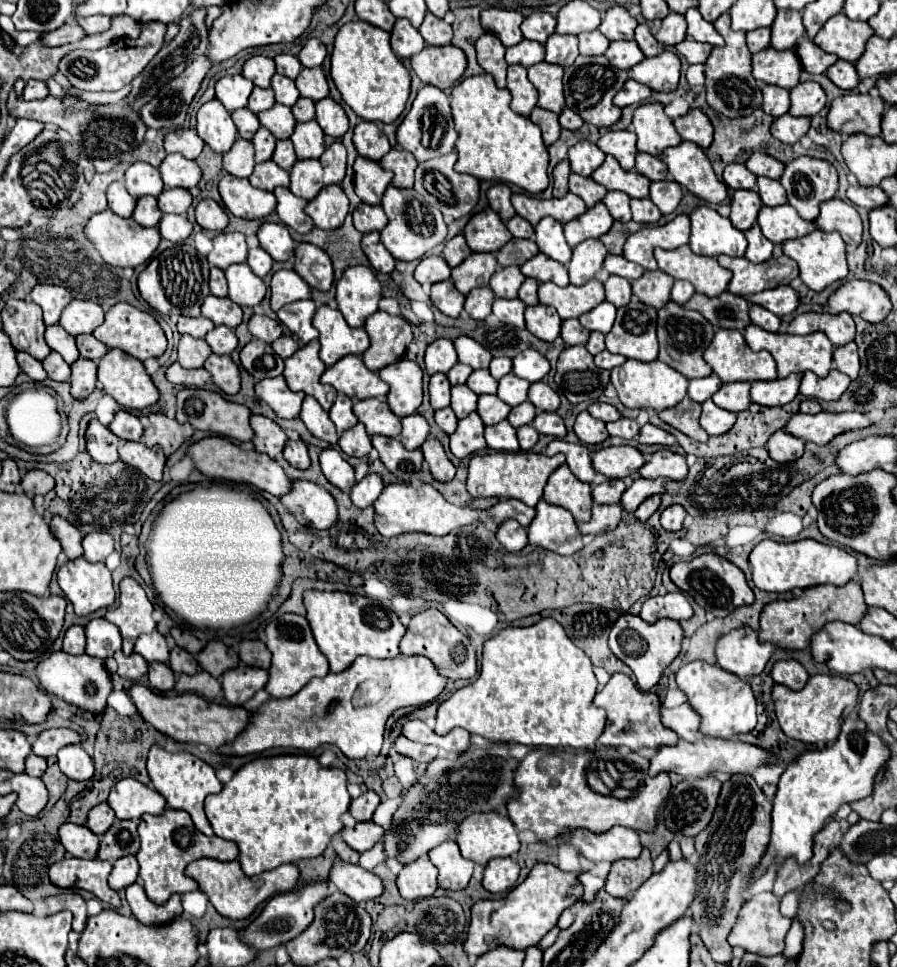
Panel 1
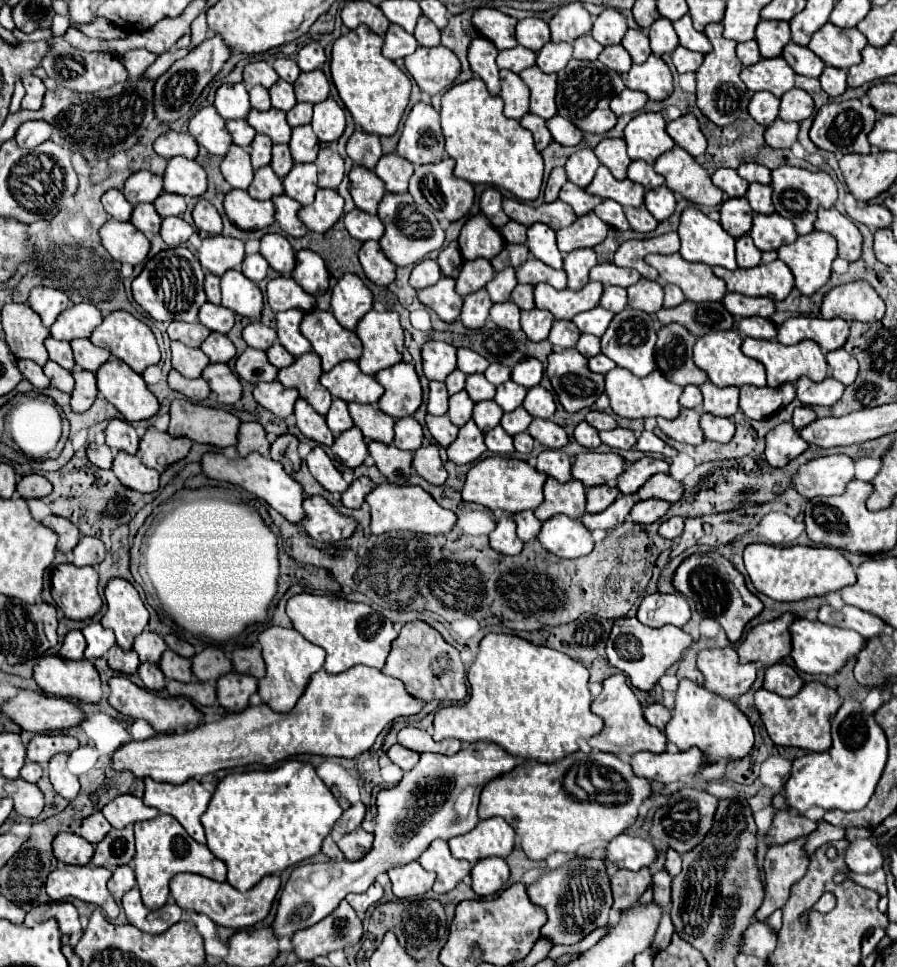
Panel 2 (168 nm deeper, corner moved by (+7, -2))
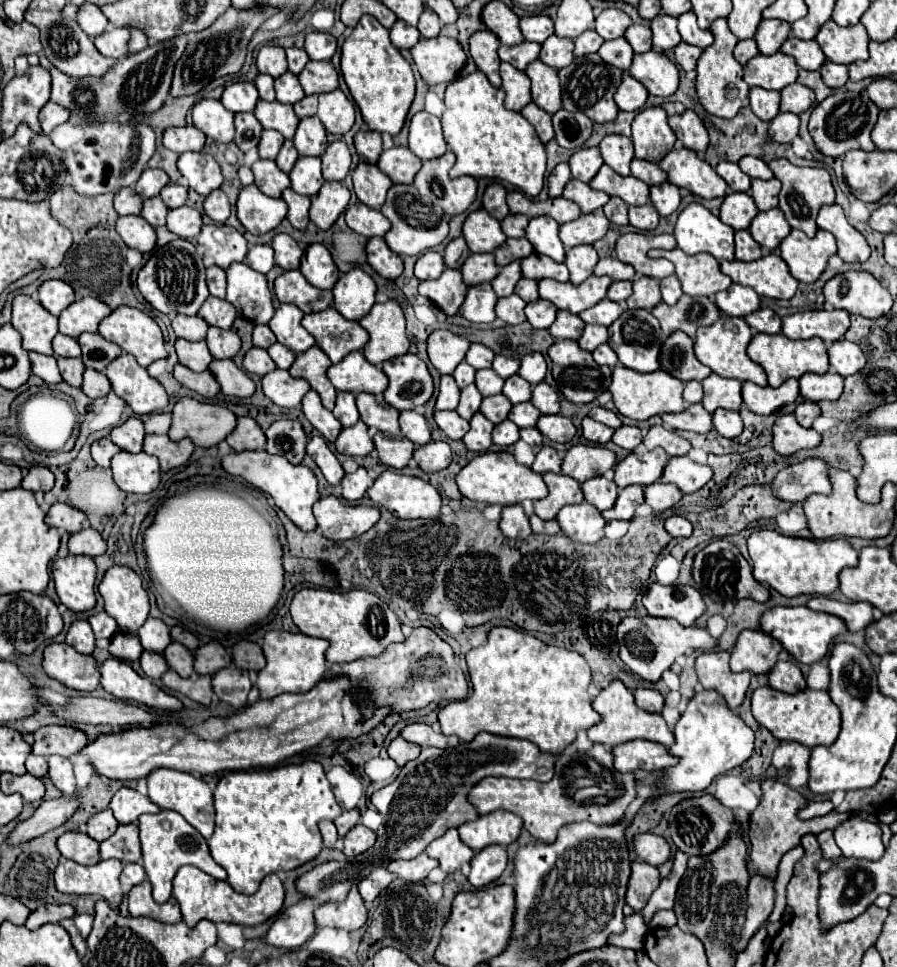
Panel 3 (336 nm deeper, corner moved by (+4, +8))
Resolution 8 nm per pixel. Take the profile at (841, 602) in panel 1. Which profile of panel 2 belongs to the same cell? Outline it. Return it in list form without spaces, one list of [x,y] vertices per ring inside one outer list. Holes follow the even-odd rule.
[[[785,613],[775,621],[753,627],[745,641],[737,645],[739,663],[761,663],[763,667],[769,667],[787,657],[791,651],[789,625],[793,619],[791,613]]]

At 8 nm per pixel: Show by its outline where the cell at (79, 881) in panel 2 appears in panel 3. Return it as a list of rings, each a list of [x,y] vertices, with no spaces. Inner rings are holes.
[[[60,859],[54,871],[54,883],[60,893],[76,893],[76,895],[96,893],[102,895],[112,907],[118,907],[124,897],[118,881],[122,867],[124,867],[122,861],[118,859],[98,861],[96,865],[88,867],[68,859]]]

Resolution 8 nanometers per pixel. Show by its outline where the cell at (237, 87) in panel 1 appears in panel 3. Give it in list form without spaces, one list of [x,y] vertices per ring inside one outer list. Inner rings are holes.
[[[236,81],[232,85],[228,85],[222,93],[222,103],[226,109],[234,111],[234,113],[242,113],[242,111],[252,111],[256,101],[258,101],[258,91],[254,87],[254,83],[248,81]]]

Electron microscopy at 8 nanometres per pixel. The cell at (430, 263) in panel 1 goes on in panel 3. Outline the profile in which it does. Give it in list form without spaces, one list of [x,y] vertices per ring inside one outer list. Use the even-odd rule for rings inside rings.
[[[426,251],[418,257],[416,267],[414,267],[414,275],[420,281],[426,281],[426,279],[436,279],[438,275],[442,275],[444,269],[446,269],[446,265],[442,261],[442,255],[436,251]]]

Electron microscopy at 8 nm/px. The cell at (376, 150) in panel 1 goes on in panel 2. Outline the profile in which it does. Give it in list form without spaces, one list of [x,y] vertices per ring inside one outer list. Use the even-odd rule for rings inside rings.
[[[357,129],[349,141],[347,141],[347,155],[353,159],[355,165],[363,165],[367,169],[375,169],[377,161],[381,159],[381,143],[377,135],[365,133],[361,129]]]

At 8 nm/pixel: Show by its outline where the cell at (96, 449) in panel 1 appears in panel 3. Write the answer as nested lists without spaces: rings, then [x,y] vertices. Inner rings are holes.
[[[102,437],[98,441],[92,443],[92,459],[100,465],[100,467],[110,467],[110,461],[112,457],[118,453],[120,449],[108,439],[108,437]]]

